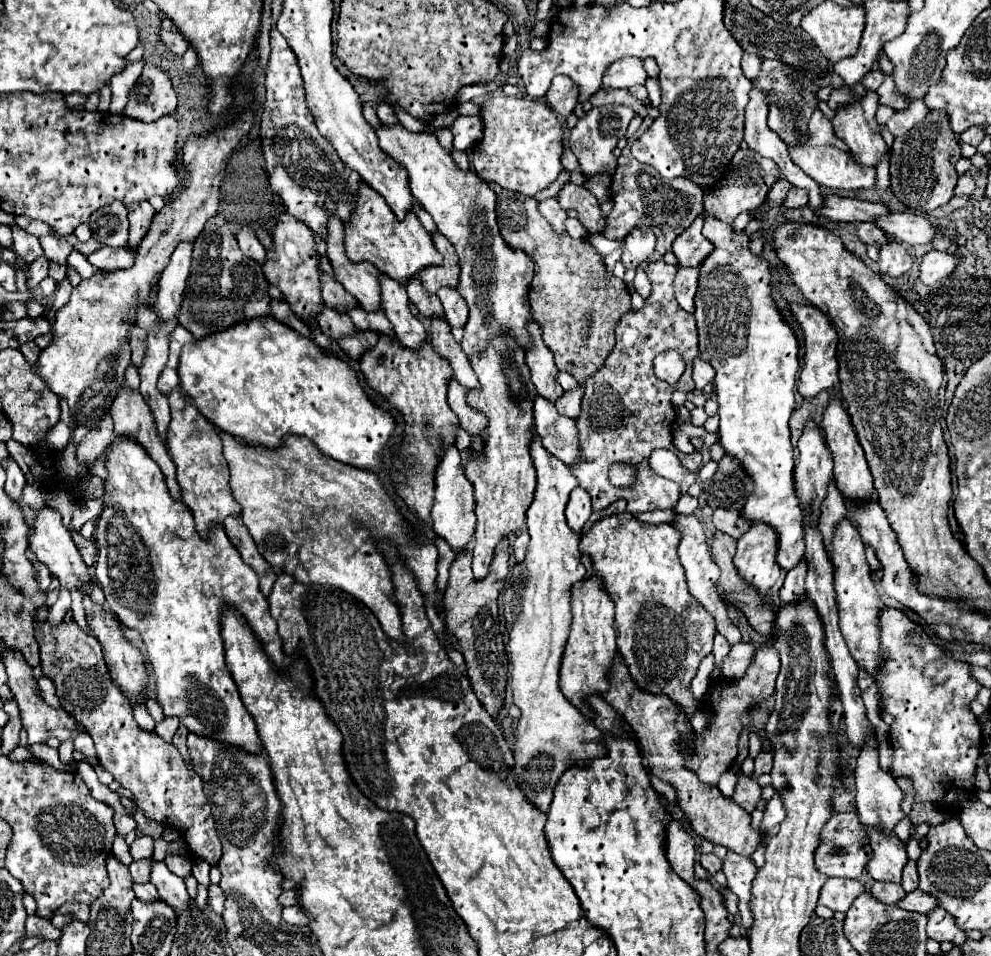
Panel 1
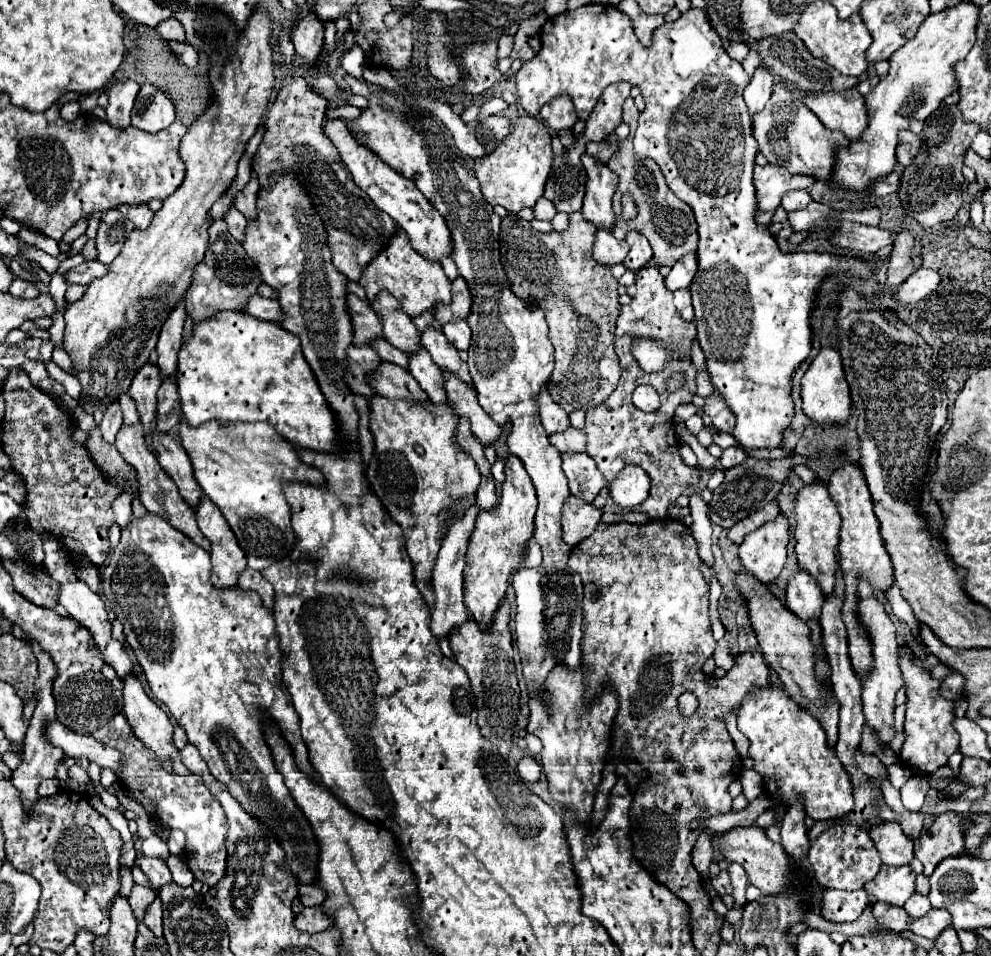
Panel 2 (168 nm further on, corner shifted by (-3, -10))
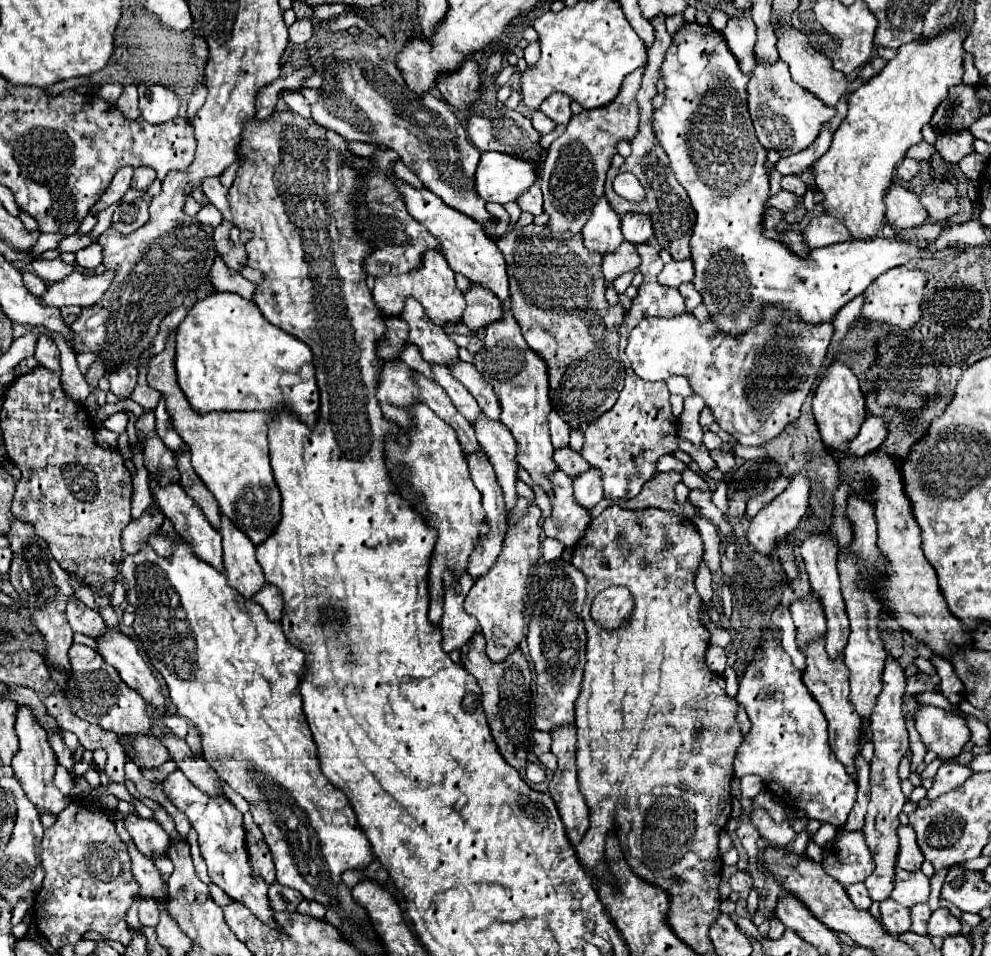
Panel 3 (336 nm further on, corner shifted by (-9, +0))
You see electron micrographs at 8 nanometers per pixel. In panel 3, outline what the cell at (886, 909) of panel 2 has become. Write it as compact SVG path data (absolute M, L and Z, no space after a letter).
M892 898L880 902L880 912L882 912L882 924L888 932L900 934L910 928L910 910L898 906L898 902L894 902Z

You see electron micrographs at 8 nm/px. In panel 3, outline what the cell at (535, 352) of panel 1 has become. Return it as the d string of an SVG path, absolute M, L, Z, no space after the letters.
M552 410L548 416L550 424L550 434L552 434L552 444L554 448L562 448L570 440L570 424L558 414L558 410Z

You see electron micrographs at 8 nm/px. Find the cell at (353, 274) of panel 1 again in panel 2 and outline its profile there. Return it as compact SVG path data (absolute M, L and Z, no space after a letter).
M380 292L372 308L382 316L384 338L406 354L416 354L420 350L420 330L414 326L412 318L400 308L400 302L388 292Z

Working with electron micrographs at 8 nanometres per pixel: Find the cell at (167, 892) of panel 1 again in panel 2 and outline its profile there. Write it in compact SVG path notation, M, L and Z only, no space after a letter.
M140 856L136 860L136 866L146 874L146 878L152 882L152 888L158 892L162 888L162 884L172 882L172 874L166 866L166 862L162 858L154 858L154 856Z

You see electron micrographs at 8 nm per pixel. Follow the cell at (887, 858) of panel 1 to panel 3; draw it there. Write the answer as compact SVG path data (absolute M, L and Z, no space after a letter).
M902 868L894 870L894 890L890 896L898 904L910 908L918 902L926 902L928 894L930 894L930 882L928 876L922 874L922 870L914 870L914 872Z

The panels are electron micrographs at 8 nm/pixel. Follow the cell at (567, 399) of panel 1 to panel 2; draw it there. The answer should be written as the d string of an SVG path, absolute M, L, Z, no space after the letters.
M572 426L566 432L562 432L562 434L550 436L550 440L552 440L552 446L560 454L564 454L564 452L584 452L584 448L586 448L586 434L584 434L584 430L576 430Z

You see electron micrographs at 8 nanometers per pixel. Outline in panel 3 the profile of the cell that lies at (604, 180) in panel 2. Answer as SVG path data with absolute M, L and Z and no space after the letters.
M602 196L592 208L592 214L582 228L584 244L588 250L608 254L610 250L616 250L622 242L622 230L620 230L620 214L610 206L608 198Z

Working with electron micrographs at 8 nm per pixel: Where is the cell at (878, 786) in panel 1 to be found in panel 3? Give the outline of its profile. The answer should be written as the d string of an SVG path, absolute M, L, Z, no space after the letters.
M898 826L898 838L900 838L900 846L898 846L898 858L896 858L896 866L902 870L918 870L924 862L922 852L916 844L916 834L914 828L910 826Z

